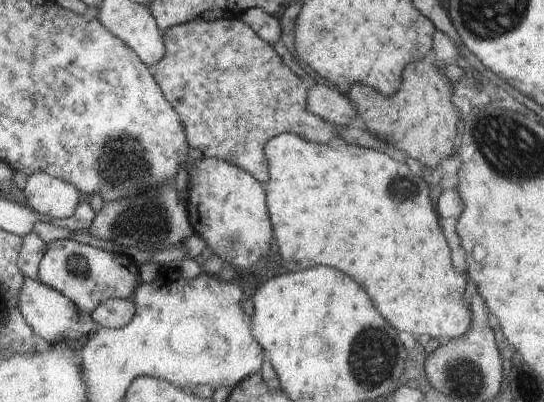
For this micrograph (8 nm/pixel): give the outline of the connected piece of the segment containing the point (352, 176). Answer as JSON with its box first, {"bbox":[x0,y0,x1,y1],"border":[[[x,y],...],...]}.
{"bbox":[262,132,469,340],"border":[[[284,132],[264,145],[268,178],[262,187],[269,220],[273,224],[276,257],[288,272],[314,265],[336,267],[354,279],[370,297],[380,317],[396,331],[416,335],[416,340],[430,337],[452,339],[469,326],[469,310],[460,301],[460,289],[466,285],[452,271],[450,251],[438,227],[429,191],[422,177],[416,177],[401,162],[381,151],[350,145],[334,137],[323,144],[313,144],[301,136]]]}

